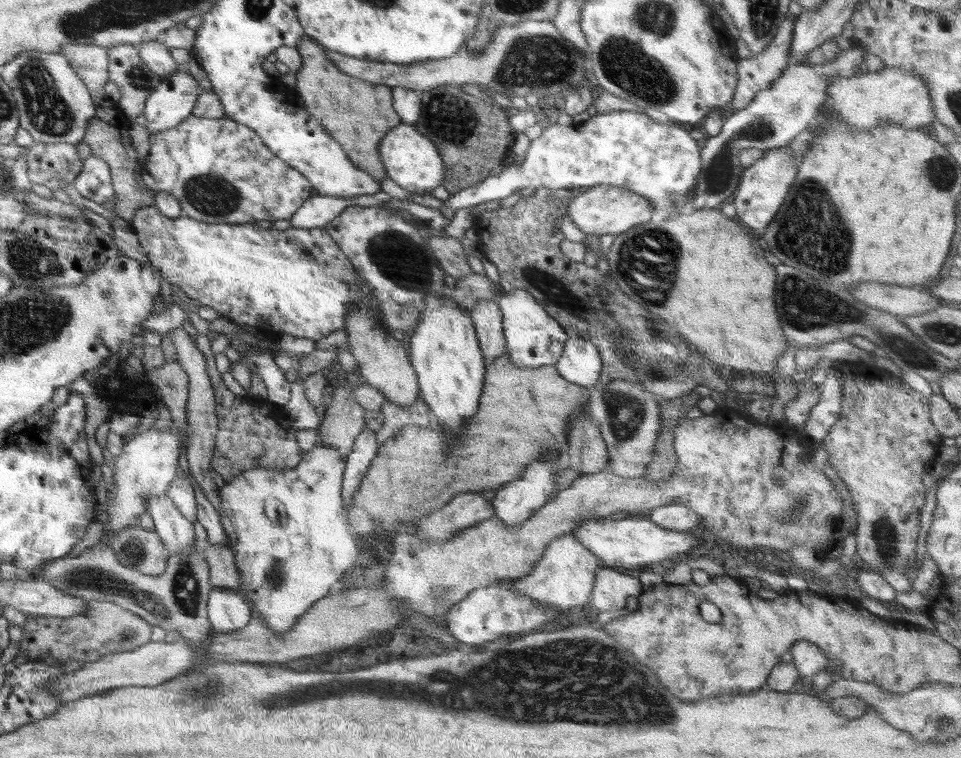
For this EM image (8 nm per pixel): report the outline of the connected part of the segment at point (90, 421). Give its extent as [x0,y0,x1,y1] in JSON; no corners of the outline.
[69,375,112,468]

